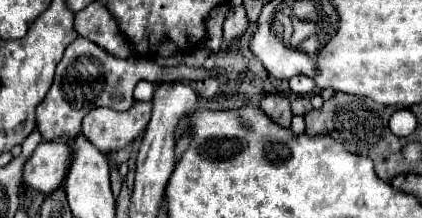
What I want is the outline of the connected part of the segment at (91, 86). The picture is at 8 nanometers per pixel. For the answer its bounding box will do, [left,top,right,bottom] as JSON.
[37,37,173,141]

